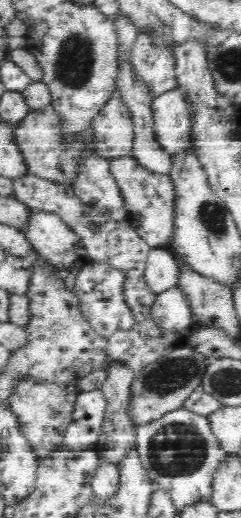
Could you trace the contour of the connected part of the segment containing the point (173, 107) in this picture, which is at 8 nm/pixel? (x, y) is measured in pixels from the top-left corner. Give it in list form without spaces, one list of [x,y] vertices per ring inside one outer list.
[[[176,87],[160,93],[153,101],[154,110],[154,129],[157,135],[157,140],[160,145],[171,154],[179,154],[184,152],[194,152],[194,140],[193,134],[193,101],[189,99],[188,92],[182,90],[180,87]]]

